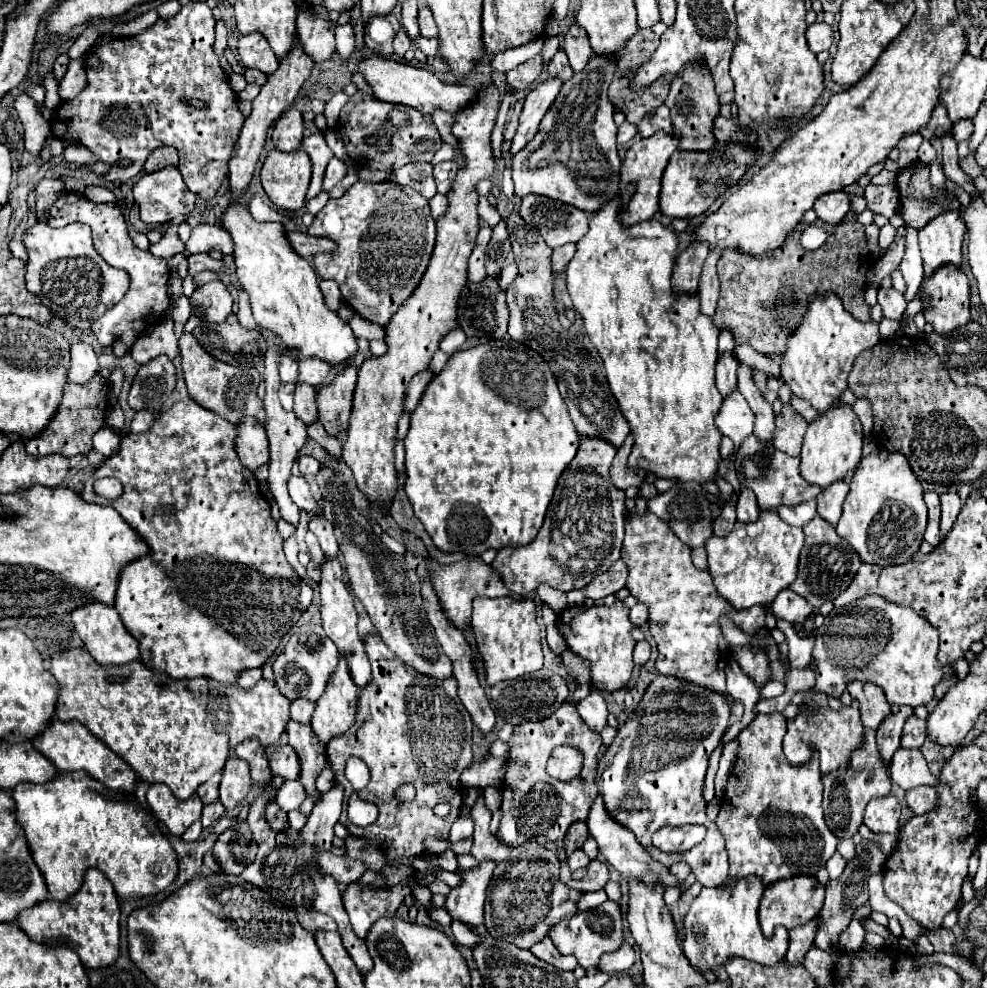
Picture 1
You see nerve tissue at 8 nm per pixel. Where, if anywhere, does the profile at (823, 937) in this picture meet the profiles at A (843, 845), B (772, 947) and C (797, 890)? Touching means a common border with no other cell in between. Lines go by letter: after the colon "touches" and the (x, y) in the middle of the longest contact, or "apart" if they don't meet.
A: touches (854, 856)
B: apart
C: touches (823, 900)

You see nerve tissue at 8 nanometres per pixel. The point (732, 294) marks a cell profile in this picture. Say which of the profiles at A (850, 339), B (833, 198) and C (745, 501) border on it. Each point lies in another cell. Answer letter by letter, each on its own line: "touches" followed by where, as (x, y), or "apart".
A: touches (808, 305)
B: touches (831, 225)
C: apart

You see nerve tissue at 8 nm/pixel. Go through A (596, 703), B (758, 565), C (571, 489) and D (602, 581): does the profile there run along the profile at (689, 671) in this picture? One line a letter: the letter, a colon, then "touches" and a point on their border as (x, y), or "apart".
A: apart
B: touches (726, 598)
C: touches (624, 534)
D: touches (627, 570)

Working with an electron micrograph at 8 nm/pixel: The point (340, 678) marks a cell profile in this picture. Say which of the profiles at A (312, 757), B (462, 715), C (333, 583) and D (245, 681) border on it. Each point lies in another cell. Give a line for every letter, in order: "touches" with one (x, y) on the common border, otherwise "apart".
A: touches (315, 735)
B: touches (354, 719)
C: touches (349, 671)
D: apart

